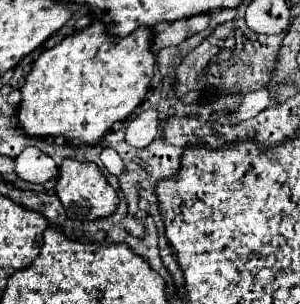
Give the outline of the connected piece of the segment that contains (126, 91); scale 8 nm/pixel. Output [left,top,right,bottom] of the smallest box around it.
[18,21,156,145]

